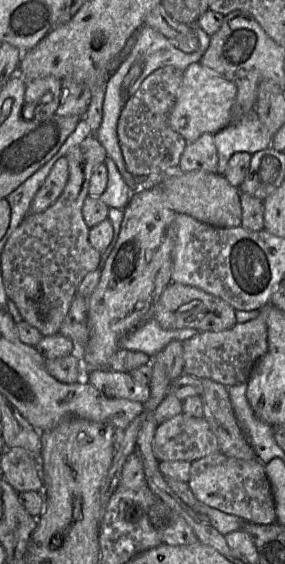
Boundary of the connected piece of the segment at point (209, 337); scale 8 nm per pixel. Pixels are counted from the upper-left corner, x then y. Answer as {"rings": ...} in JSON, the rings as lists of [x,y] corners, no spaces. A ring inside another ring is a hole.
{"rings":[[[264,308],[257,318],[236,323],[223,331],[204,331],[183,341],[183,373],[209,378],[226,387],[246,382],[257,361],[267,352],[268,333]]]}

